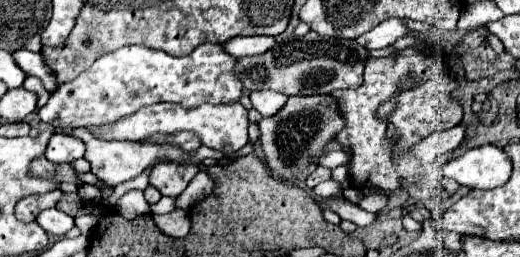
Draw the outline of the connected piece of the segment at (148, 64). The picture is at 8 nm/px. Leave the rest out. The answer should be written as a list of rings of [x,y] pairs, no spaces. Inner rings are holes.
[[[201,44],[187,56],[171,56],[145,46],[123,46],[101,56],[75,80],[59,84],[49,102],[39,110],[39,118],[53,124],[57,130],[69,130],[115,122],[141,106],[157,102],[173,102],[185,108],[201,104],[233,104],[243,94],[241,80],[235,76],[233,66],[235,58],[223,52],[221,44]]]

